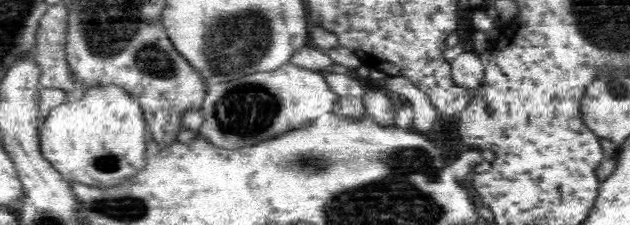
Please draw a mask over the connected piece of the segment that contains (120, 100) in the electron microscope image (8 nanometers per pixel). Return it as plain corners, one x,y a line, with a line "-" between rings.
87,86
78,101
54,107
40,124
40,152
69,182
96,188
131,179
146,165
145,116
121,86

